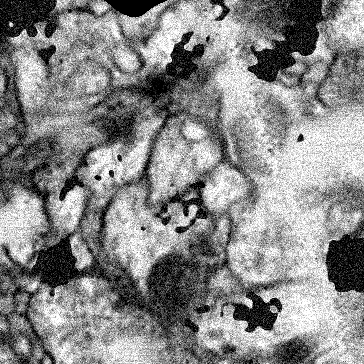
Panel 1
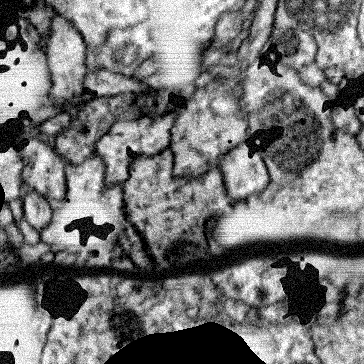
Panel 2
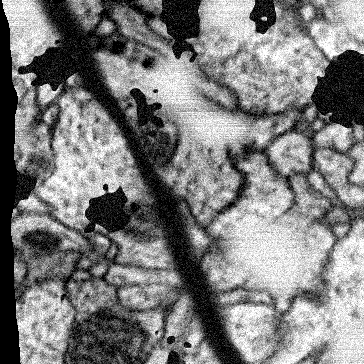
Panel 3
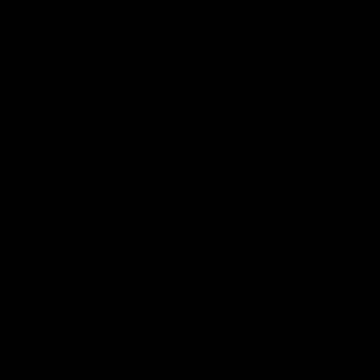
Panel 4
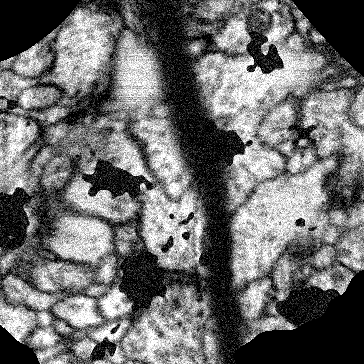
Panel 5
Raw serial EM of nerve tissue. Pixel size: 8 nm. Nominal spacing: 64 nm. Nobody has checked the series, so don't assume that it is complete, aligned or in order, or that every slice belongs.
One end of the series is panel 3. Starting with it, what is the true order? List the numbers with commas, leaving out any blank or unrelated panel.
3, 2, 1, 5

